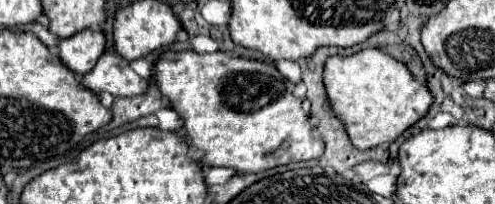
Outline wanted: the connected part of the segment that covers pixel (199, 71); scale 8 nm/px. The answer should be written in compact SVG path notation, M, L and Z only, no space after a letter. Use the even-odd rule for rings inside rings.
M165 51L159 61L155 63L155 81L161 89L161 93L171 101L173 109L181 115L183 119L183 129L185 133L191 137L193 145L197 149L203 149L207 155L201 159L203 165L207 167L233 167L239 173L259 173L259 171L267 171L279 165L289 165L289 163L297 163L297 161L307 161L307 159L317 159L323 155L323 139L313 135L313 125L309 121L309 115L303 111L301 103L303 99L293 95L295 83L287 81L273 63L263 63L263 61L255 61L255 59L245 59L245 57L231 57L225 51L217 51L217 53L197 53L197 51Z

